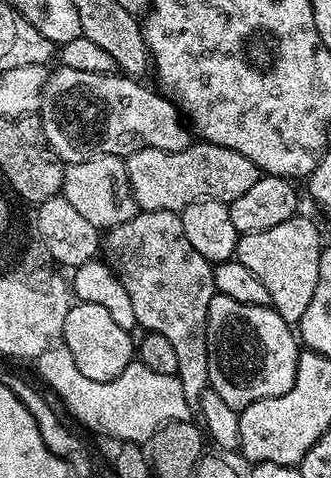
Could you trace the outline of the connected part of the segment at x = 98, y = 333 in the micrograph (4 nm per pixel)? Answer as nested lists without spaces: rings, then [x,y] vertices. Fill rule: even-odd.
[[[79,301],[72,304],[69,315],[65,315],[62,344],[66,345],[69,355],[73,355],[73,363],[77,363],[77,371],[89,379],[112,381],[133,363],[137,353],[137,345],[132,334],[125,327],[120,327],[105,307],[97,307],[97,303]]]

